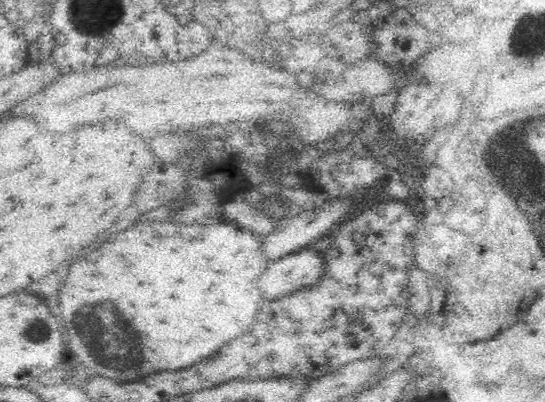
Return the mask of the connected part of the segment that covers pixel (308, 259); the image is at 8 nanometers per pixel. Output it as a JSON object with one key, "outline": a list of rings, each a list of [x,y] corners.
{"outline":[[[312,245],[272,261],[261,276],[261,290],[267,300],[279,300],[303,287],[316,285],[324,273],[320,245]]]}

